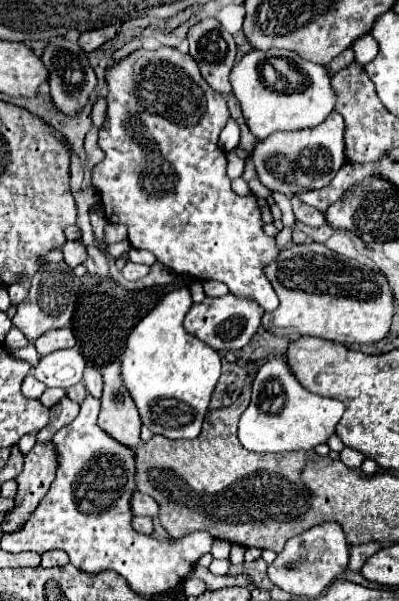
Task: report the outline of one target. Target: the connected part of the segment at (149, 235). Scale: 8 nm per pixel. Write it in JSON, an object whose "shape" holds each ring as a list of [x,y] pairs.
{"shape":[[[158,48],[158,50],[136,50],[134,54],[126,56],[124,60],[120,60],[114,68],[106,70],[106,80],[108,80],[108,112],[106,112],[106,122],[100,128],[98,134],[98,146],[102,148],[102,152],[106,154],[104,160],[92,170],[92,184],[100,190],[100,198],[104,204],[104,214],[110,222],[114,222],[114,218],[122,224],[126,224],[128,228],[128,240],[134,248],[138,250],[148,250],[156,256],[158,262],[162,262],[164,266],[168,266],[170,270],[178,272],[178,274],[190,274],[198,280],[218,280],[224,282],[232,294],[236,296],[246,296],[246,298],[254,298],[266,312],[272,312],[274,308],[278,308],[278,296],[270,284],[270,280],[266,280],[264,274],[264,266],[270,264],[270,260],[278,258],[280,246],[276,244],[276,240],[272,236],[268,236],[264,232],[264,222],[260,218],[260,206],[254,194],[248,196],[240,196],[230,188],[230,178],[226,174],[226,152],[222,148],[218,148],[218,134],[222,132],[222,128],[226,126],[226,122],[230,120],[230,112],[228,112],[228,104],[226,98],[222,94],[216,94],[206,80],[200,76],[198,64],[188,56],[188,54],[180,54],[174,48]]]}

